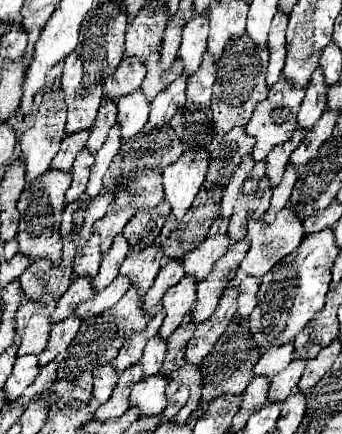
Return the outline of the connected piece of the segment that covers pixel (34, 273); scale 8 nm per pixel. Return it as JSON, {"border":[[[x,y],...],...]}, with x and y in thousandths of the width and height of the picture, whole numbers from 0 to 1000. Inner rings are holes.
{"border":[[[187,553],[181,604],[170,618],[152,618],[140,594],[94,599],[70,631],[53,641],[70,682],[94,696],[152,696],[170,691],[199,659],[211,654],[211,594],[222,585],[222,567],[211,553]]]}

